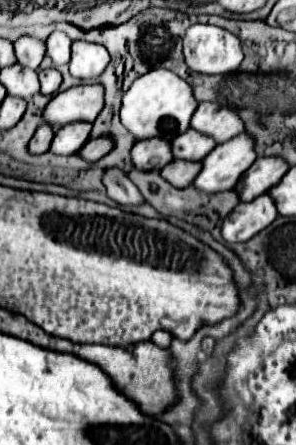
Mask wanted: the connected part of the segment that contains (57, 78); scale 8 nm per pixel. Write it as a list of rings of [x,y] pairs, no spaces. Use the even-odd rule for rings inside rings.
[[[49,68],[49,70],[41,70],[39,72],[39,82],[41,82],[41,94],[45,96],[51,96],[59,90],[61,86],[61,74],[55,70],[55,68]]]

